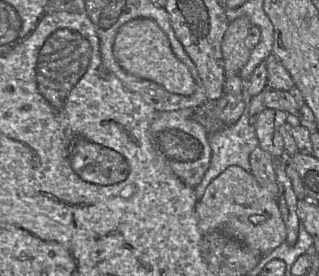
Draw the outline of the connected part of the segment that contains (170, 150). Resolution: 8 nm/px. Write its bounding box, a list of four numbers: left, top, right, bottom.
[149,93,245,188]

